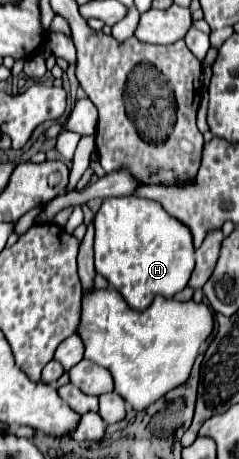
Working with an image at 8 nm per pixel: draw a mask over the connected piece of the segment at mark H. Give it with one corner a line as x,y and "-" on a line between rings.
128,195
102,201
94,217
94,263
110,287
118,289
126,303
144,311
156,295
174,297
180,293
194,271
194,245
190,229
152,199

